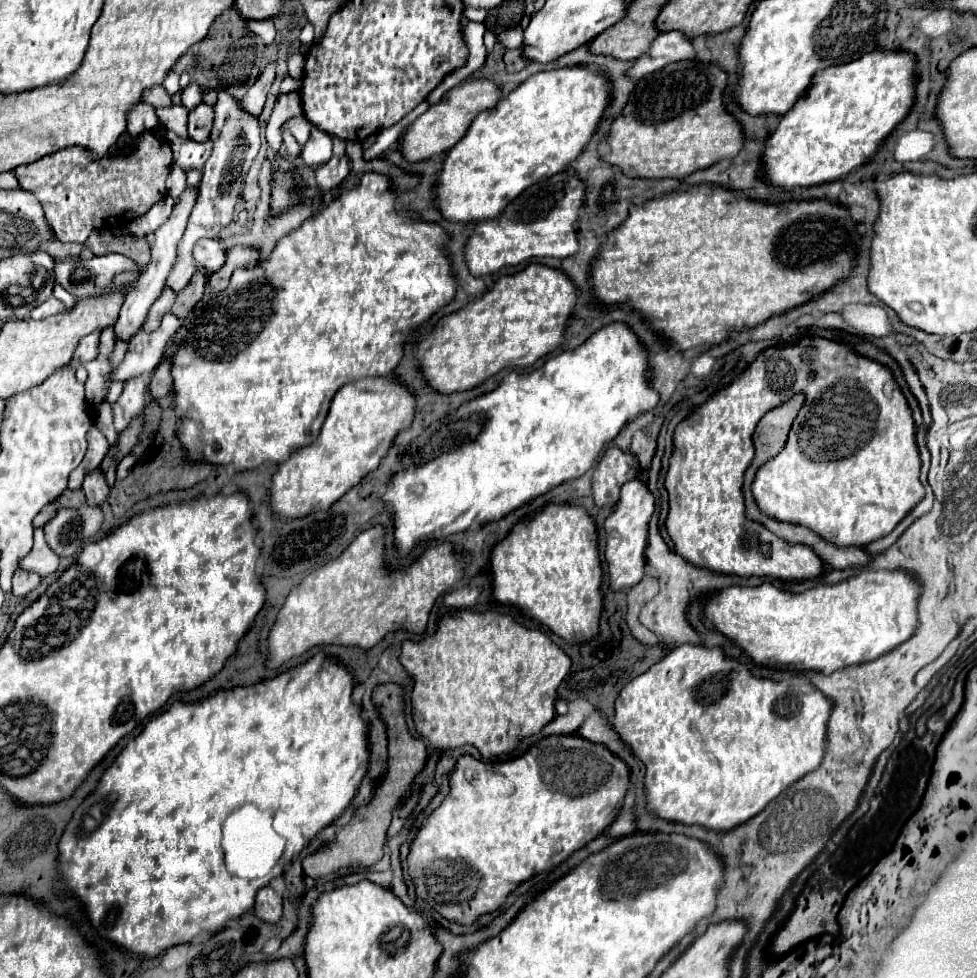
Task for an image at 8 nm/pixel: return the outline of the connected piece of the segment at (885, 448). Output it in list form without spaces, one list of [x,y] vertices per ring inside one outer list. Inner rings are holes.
[[[860,354],[844,356],[840,368],[820,372],[804,388],[806,402],[794,420],[792,434],[784,450],[766,462],[754,478],[754,498],[758,508],[776,520],[800,524],[814,530],[834,546],[868,546],[890,534],[896,524],[924,498],[920,484],[920,454],[916,446],[916,426],[912,410],[894,382],[892,372]]]

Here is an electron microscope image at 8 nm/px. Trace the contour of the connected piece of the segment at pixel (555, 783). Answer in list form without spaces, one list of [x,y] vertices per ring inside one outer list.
[[[566,734],[566,736],[550,736],[544,738],[542,742],[538,742],[536,746],[532,746],[524,756],[508,760],[508,762],[498,762],[498,764],[486,764],[480,762],[472,756],[462,756],[456,764],[456,768],[450,774],[450,794],[446,796],[446,800],[440,804],[440,808],[436,808],[428,820],[424,822],[424,826],[420,828],[416,840],[410,846],[410,854],[408,854],[408,872],[412,876],[412,882],[416,886],[416,894],[418,898],[422,898],[424,902],[428,902],[438,914],[442,914],[444,918],[456,922],[456,924],[474,924],[480,916],[484,914],[492,914],[498,908],[504,906],[506,898],[526,880],[530,880],[536,874],[542,872],[552,872],[556,866],[560,866],[568,856],[572,856],[576,850],[584,848],[588,842],[592,842],[594,838],[598,838],[602,832],[608,830],[608,826],[618,818],[622,804],[624,804],[624,796],[626,790],[630,786],[630,768],[626,762],[620,762],[620,758],[616,754],[612,754],[604,744],[596,744],[590,742],[578,734]]]

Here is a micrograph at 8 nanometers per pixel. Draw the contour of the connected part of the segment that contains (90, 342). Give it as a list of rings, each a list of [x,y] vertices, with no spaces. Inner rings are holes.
[[[94,330],[92,334],[88,334],[80,340],[80,344],[76,346],[76,352],[74,352],[76,362],[86,364],[86,362],[96,358],[96,354],[98,354],[98,336],[100,336],[100,330]]]

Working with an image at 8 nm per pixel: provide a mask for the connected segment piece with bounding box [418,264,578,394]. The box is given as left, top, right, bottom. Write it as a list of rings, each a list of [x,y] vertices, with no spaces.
[[[528,264],[524,270],[516,274],[502,276],[494,282],[494,286],[484,296],[480,296],[480,300],[474,300],[466,308],[444,316],[430,334],[424,334],[418,338],[418,360],[420,360],[422,372],[426,374],[434,390],[442,394],[450,394],[450,392],[476,388],[478,384],[482,384],[486,378],[494,376],[502,368],[530,366],[540,356],[564,344],[566,324],[568,324],[568,318],[572,316],[572,308],[576,300],[578,300],[576,284],[566,272],[558,268]]]

